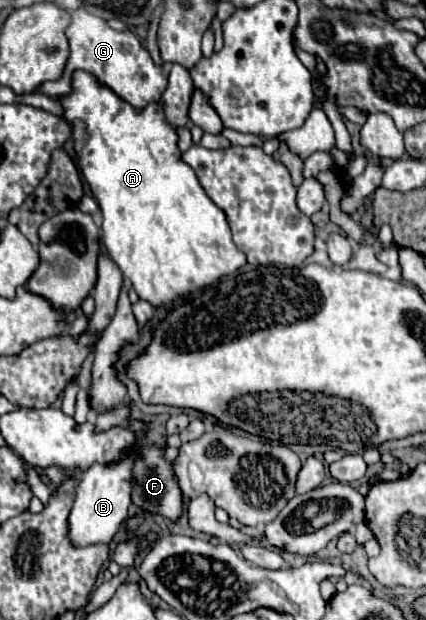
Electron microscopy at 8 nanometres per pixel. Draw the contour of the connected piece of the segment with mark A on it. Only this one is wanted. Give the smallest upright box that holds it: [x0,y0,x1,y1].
[57,71,245,307]

